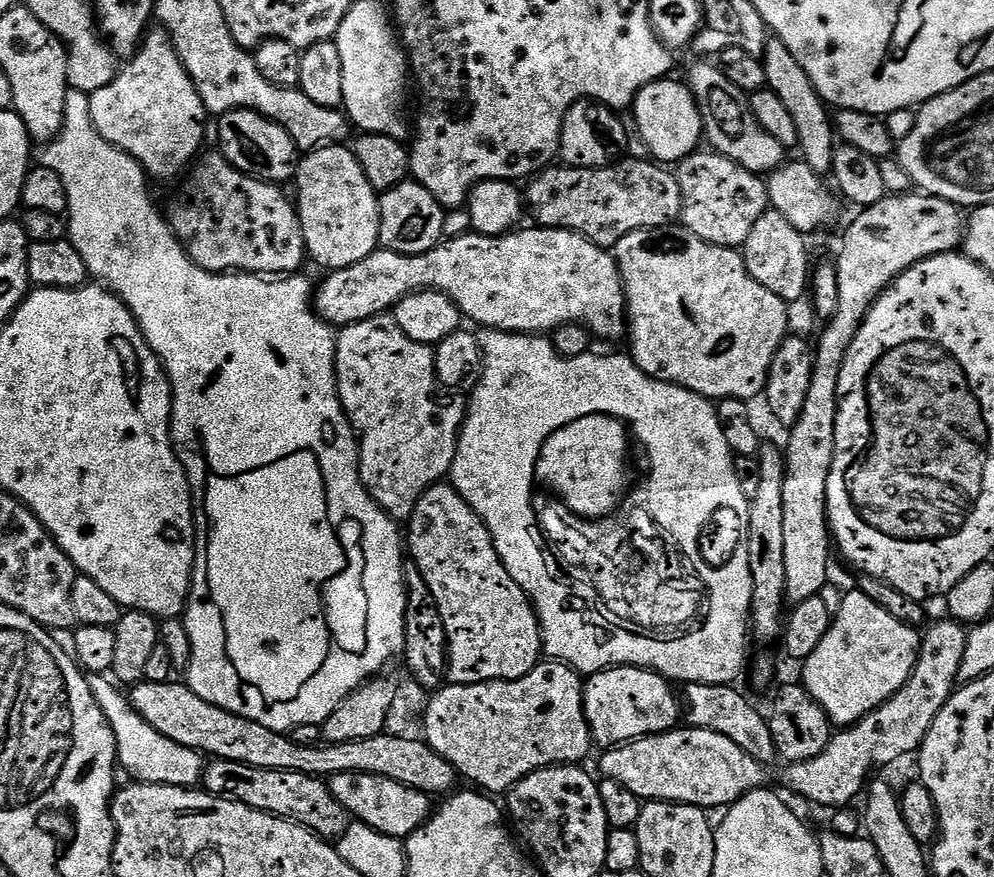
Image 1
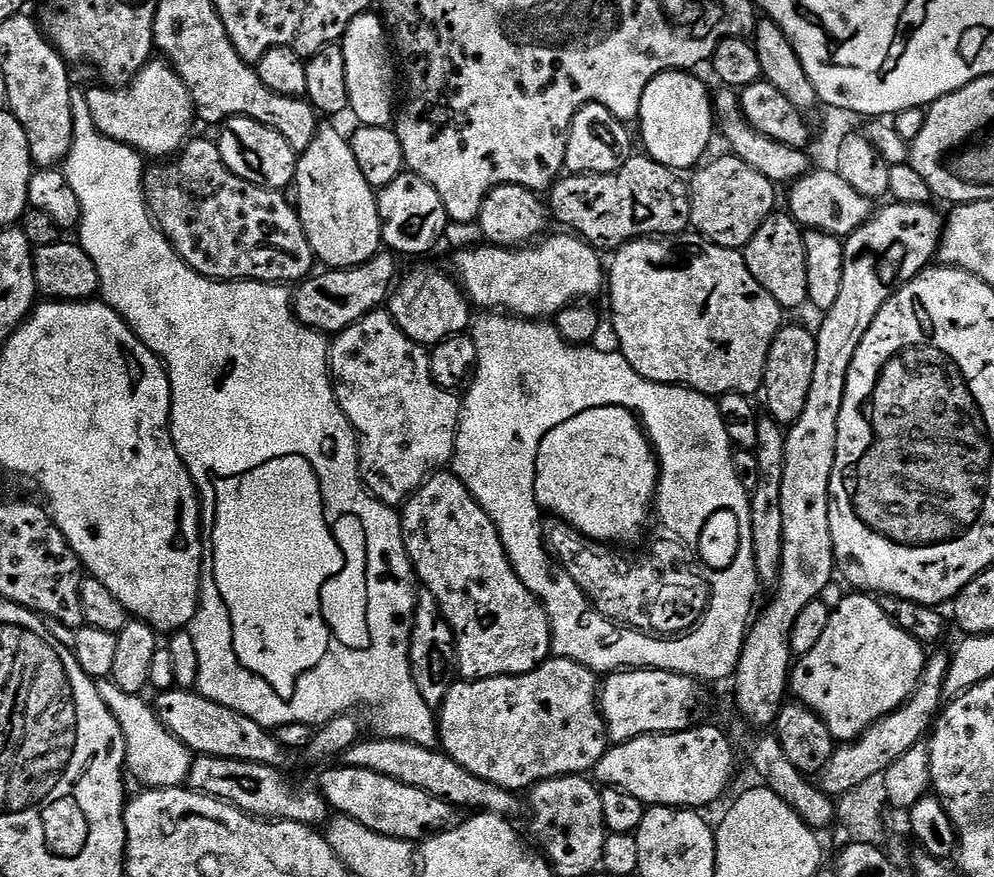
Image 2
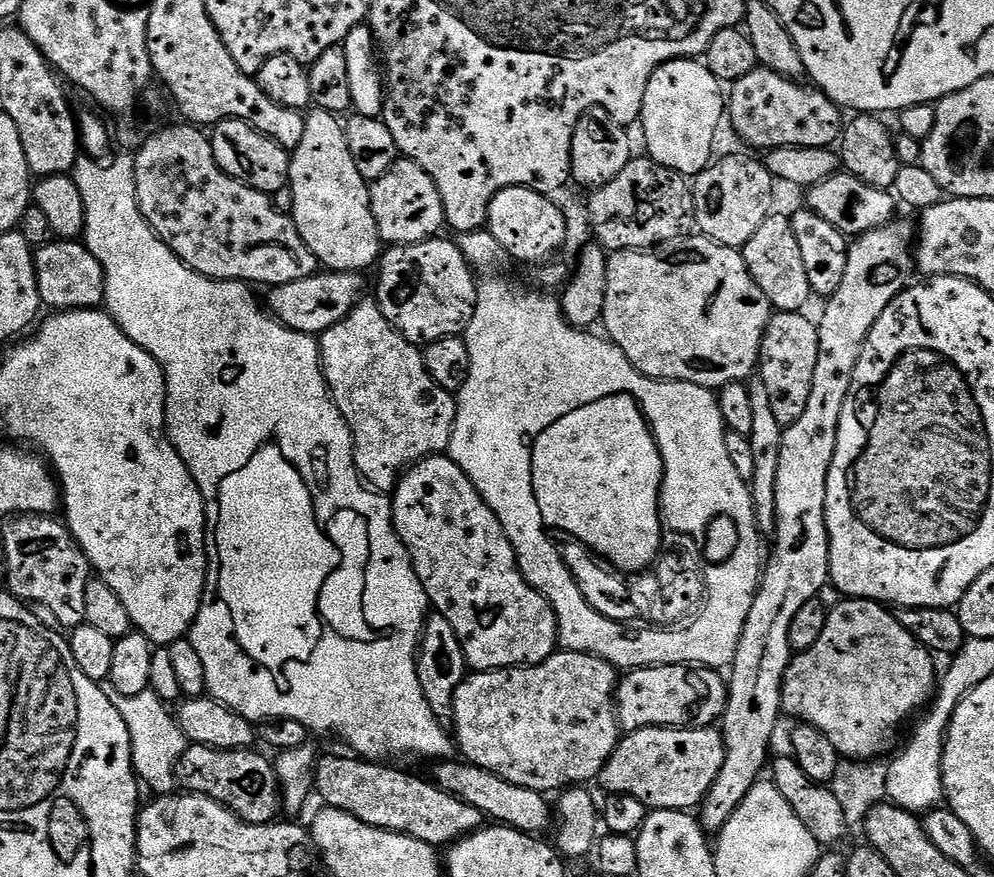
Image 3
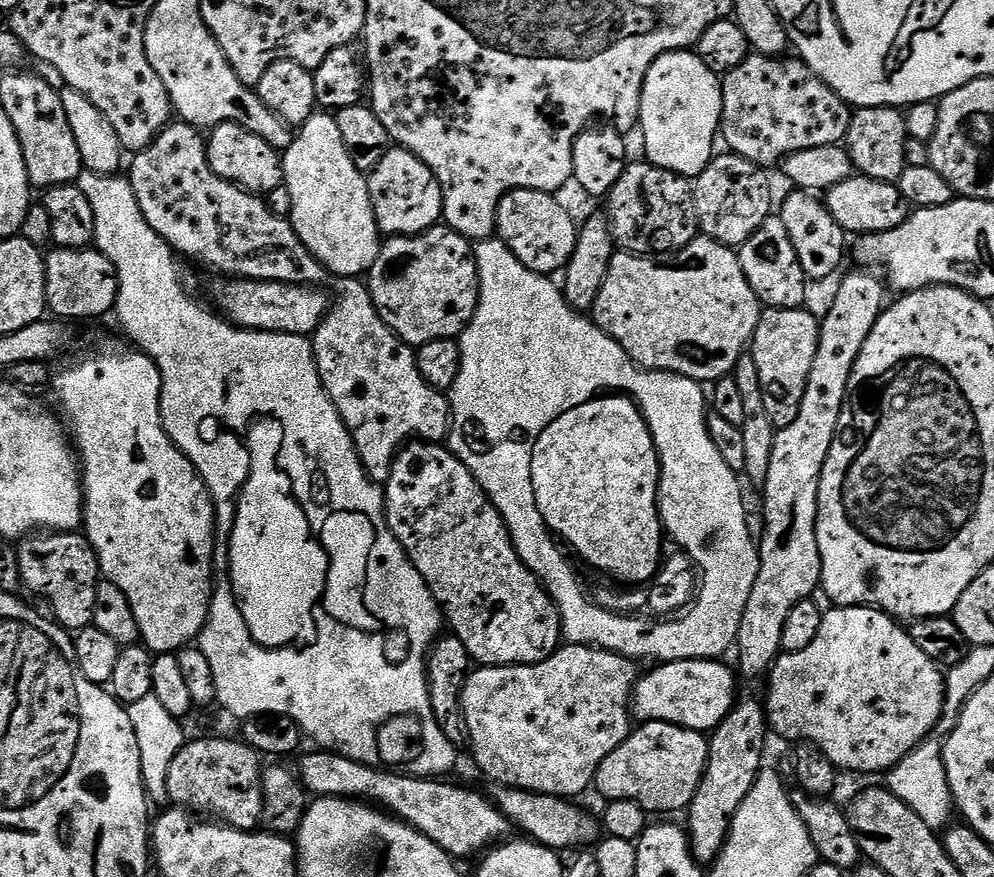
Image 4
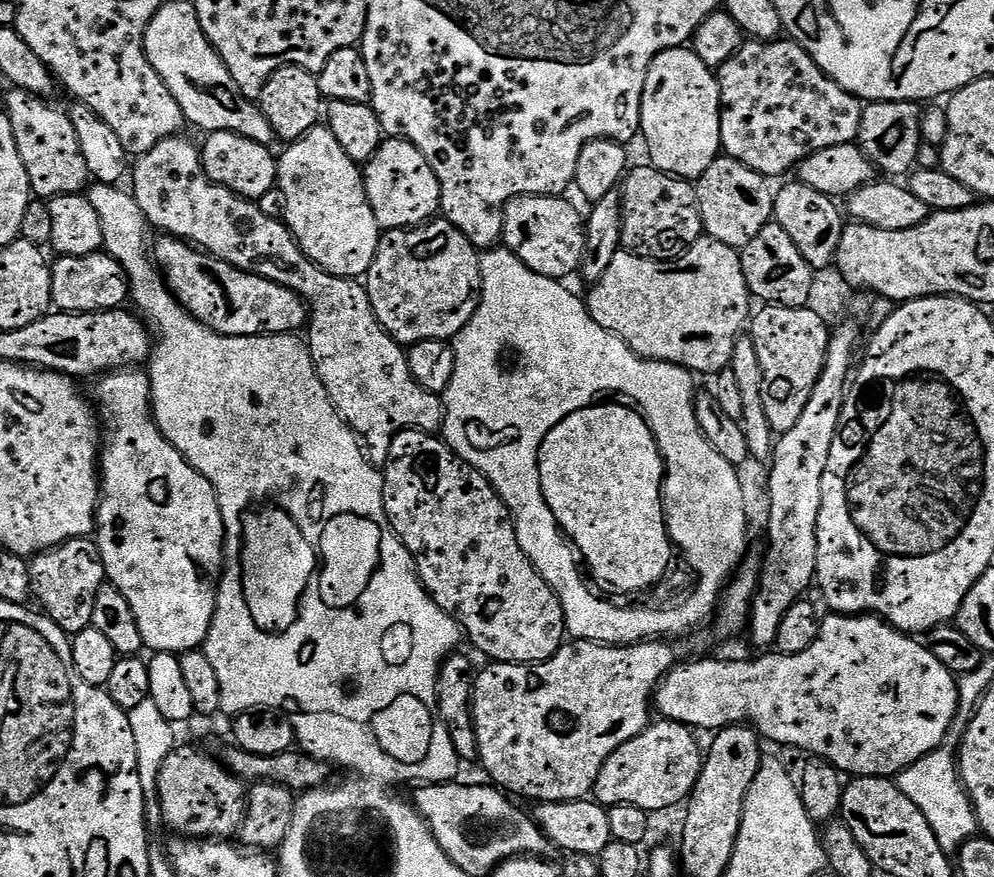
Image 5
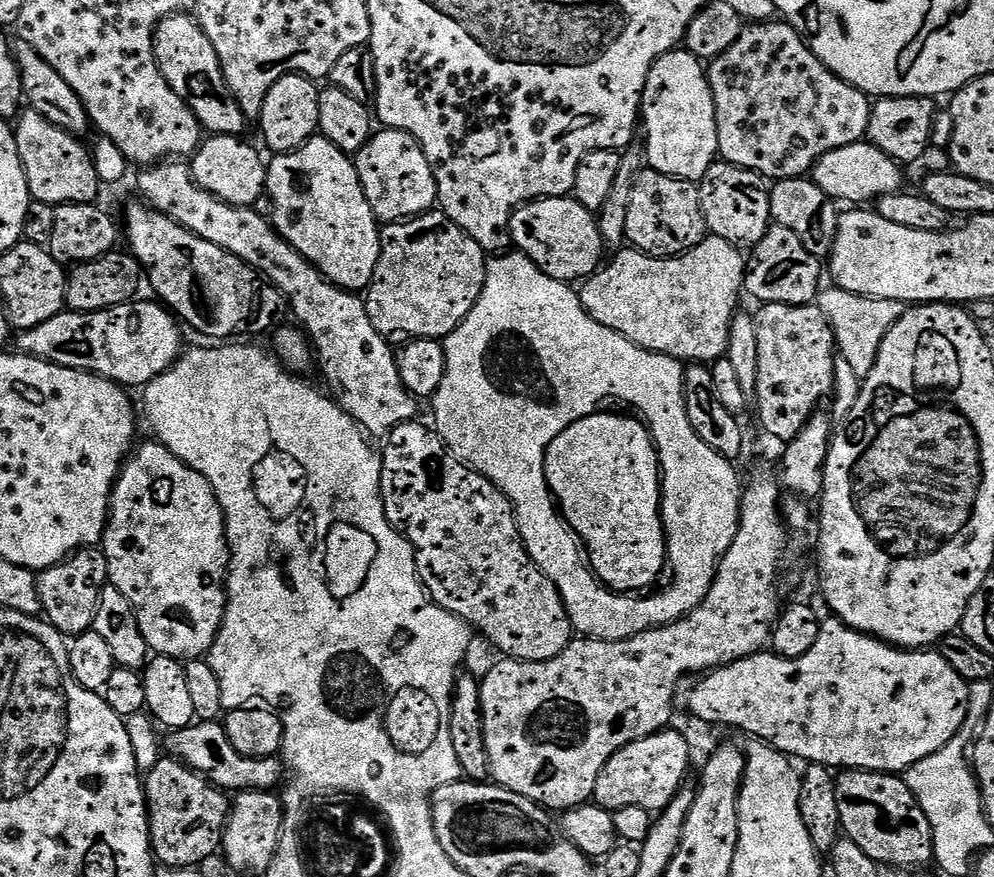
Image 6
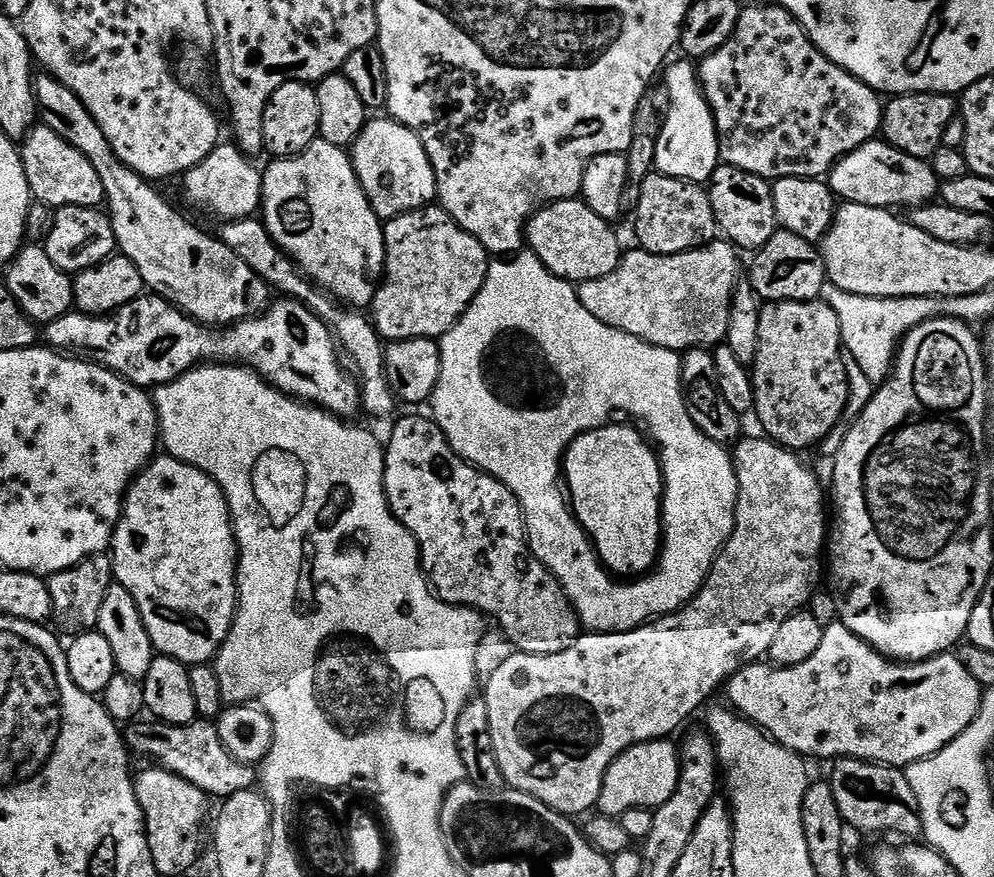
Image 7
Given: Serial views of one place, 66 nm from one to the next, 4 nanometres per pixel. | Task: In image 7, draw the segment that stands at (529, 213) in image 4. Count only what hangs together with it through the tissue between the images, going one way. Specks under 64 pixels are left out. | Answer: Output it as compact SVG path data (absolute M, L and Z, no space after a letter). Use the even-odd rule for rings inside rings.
M583 199L557 200L543 205L526 229L526 244L539 258L542 266L558 278L579 286L582 282L594 278L606 278L620 264L622 247L616 232L609 221L603 220Z

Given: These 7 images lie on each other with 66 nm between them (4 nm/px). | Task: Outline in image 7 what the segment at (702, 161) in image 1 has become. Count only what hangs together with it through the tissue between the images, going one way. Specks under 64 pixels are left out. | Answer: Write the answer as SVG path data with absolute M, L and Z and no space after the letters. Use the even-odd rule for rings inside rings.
M721 163L706 184L710 206L714 206L714 218L717 229L723 239L737 249L752 248L759 250L774 238L778 231L772 184L761 176L750 174L746 170L738 170L734 166Z

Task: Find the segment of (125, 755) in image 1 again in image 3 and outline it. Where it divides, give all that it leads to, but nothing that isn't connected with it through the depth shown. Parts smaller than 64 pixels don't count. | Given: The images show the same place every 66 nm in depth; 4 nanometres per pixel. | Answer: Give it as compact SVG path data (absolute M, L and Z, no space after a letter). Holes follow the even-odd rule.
M107 682L101 688L115 709L122 714L123 721L130 730L132 766L139 781L155 795L169 795L176 786L176 765L190 746L190 742L181 733L179 723L174 720L164 722L164 702L152 689L143 691L142 694L126 696Z

